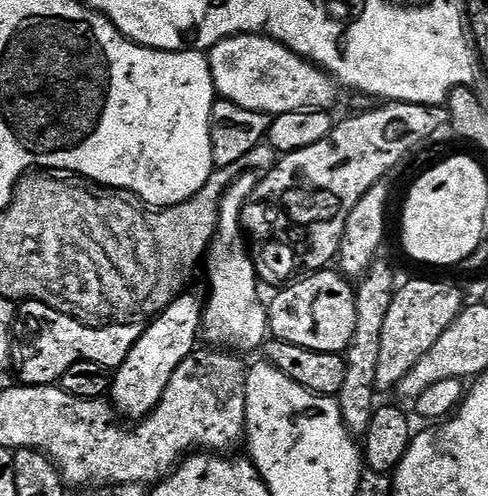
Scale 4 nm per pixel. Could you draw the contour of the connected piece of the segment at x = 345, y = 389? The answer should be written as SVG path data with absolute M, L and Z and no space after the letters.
M382 261L372 263L367 274L357 283L357 329L353 329L353 341L349 341L345 352L345 385L341 385L337 396L341 417L351 434L356 437L366 435L369 421L377 406L377 353L381 353L381 329L385 329L385 317L395 293L393 267Z

